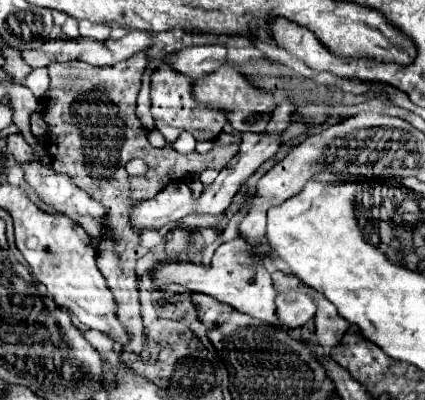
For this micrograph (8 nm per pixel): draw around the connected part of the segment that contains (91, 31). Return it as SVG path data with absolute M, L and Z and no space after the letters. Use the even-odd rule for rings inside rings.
M78 21L80 37L94 37L94 39L106 39L110 35L110 25L90 23L90 21Z

